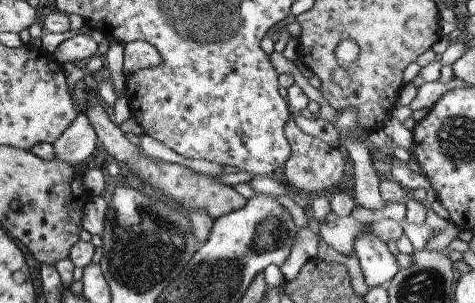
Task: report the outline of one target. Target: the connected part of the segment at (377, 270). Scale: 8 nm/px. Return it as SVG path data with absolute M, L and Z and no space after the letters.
M372 232L356 235L353 243L362 277L368 287L380 286L398 273L394 255L388 250L385 241Z

